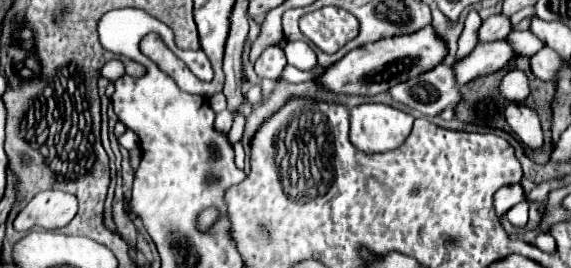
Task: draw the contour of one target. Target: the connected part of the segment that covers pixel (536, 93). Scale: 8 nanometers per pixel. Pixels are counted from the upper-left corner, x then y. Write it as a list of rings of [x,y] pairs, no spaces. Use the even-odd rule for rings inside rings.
[[[519,57],[519,61],[515,59],[515,63],[523,65],[523,71],[527,73],[529,77],[529,83],[531,83],[531,93],[527,97],[527,105],[531,109],[537,111],[539,119],[541,119],[541,125],[545,127],[545,149],[551,149],[551,131],[547,129],[549,127],[549,121],[551,121],[551,111],[549,111],[549,103],[553,99],[553,93],[555,93],[555,85],[553,83],[543,83],[539,79],[533,77],[533,73],[529,71],[529,63],[527,63],[527,57]]]

